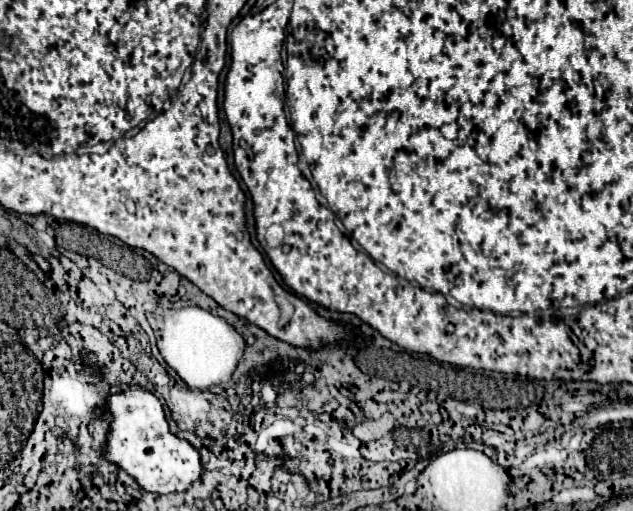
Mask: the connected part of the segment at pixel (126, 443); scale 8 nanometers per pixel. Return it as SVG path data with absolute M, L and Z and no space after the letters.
M132 386L126 392L108 396L108 412L106 418L110 420L112 432L110 440L106 444L106 458L120 468L124 468L144 490L156 492L156 494L170 494L170 492L184 492L194 480L200 478L202 466L200 466L200 454L190 446L186 440L178 440L174 434L168 432L168 420L164 418L164 410L160 400L146 392L144 388Z

